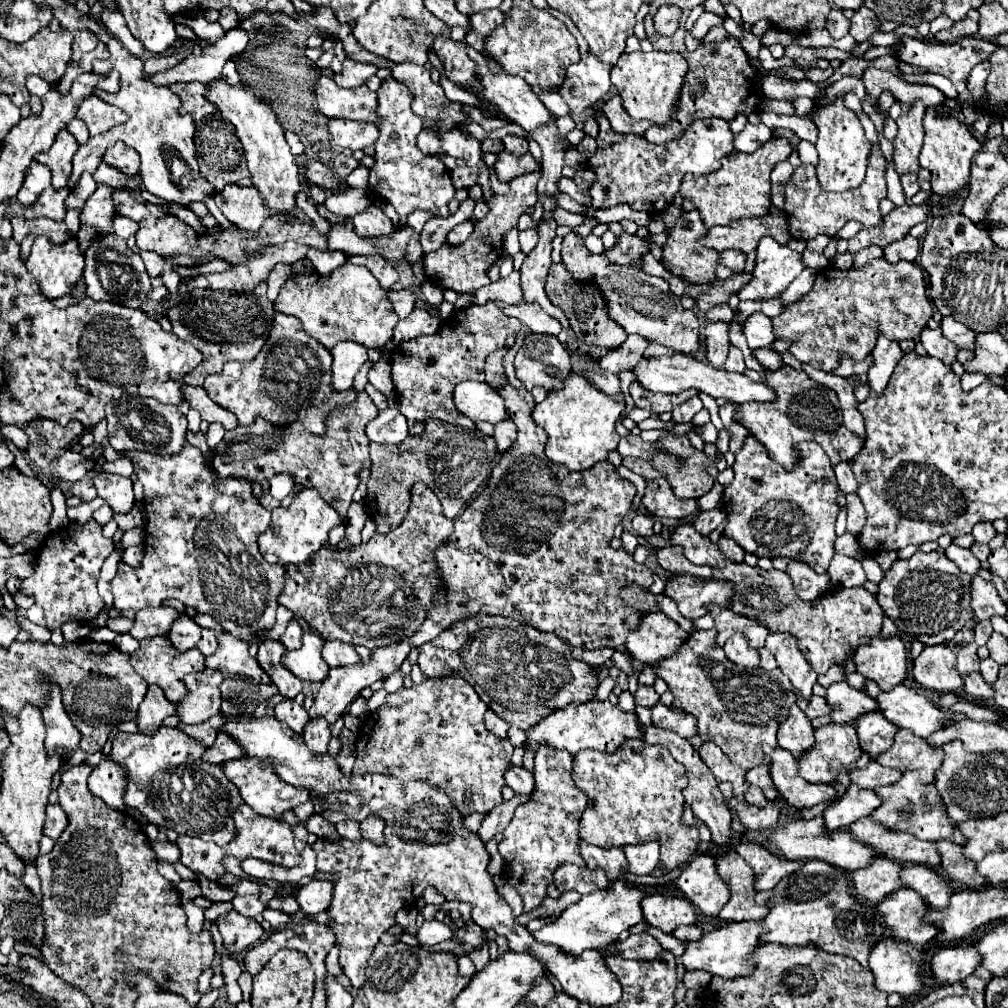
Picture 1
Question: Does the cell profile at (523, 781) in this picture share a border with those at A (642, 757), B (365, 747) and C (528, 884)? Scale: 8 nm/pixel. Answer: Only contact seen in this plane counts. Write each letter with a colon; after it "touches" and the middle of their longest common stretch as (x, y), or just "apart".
A: apart
B: touches (505, 775)
C: touches (533, 783)

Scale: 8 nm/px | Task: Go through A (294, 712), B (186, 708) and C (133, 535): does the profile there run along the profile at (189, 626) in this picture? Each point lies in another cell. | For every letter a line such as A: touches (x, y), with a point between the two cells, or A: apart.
A: apart
B: apart
C: apart

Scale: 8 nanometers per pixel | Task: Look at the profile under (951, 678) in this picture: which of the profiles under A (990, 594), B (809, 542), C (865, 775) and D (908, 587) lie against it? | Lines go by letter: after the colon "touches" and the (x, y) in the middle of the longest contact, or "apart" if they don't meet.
A: apart
B: apart
C: apart
D: touches (936, 644)

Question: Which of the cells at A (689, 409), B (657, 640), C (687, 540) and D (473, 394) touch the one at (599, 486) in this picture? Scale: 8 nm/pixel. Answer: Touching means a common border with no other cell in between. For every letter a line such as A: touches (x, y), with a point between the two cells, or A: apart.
A: apart
B: touches (631, 628)
C: apart
D: touches (503, 400)

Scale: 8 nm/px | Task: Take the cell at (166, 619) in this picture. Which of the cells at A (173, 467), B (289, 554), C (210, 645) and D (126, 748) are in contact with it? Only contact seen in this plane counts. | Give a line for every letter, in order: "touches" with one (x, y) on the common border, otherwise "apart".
A: touches (149, 607)
B: apart
C: apart
D: apart

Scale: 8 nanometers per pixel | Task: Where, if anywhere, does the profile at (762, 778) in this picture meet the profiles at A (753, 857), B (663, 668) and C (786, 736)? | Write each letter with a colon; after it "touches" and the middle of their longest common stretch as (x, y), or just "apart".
A: apart
B: touches (757, 765)
C: apart

